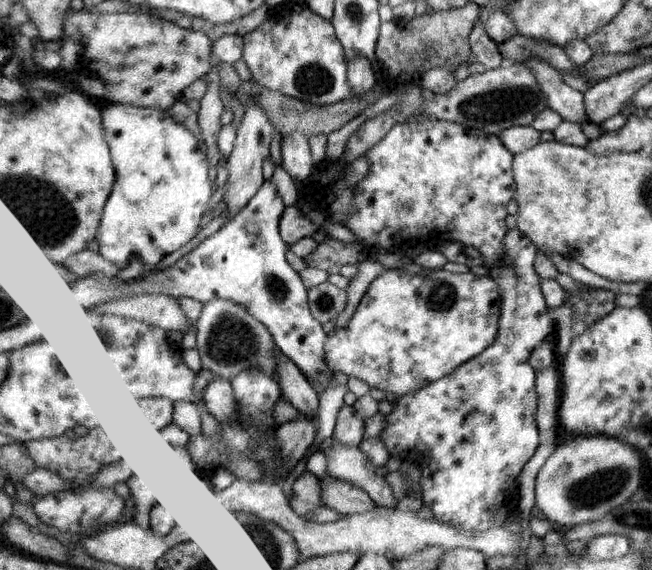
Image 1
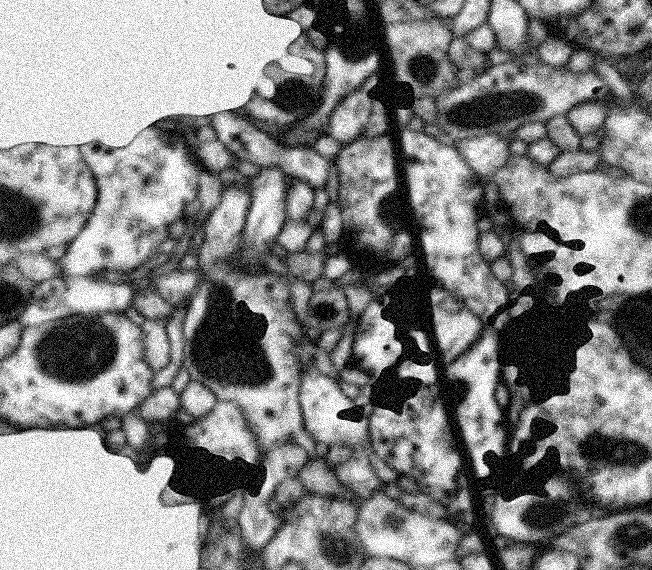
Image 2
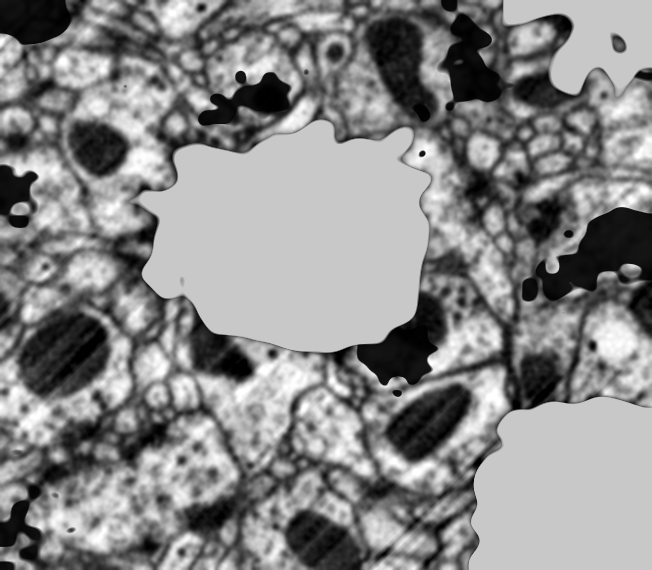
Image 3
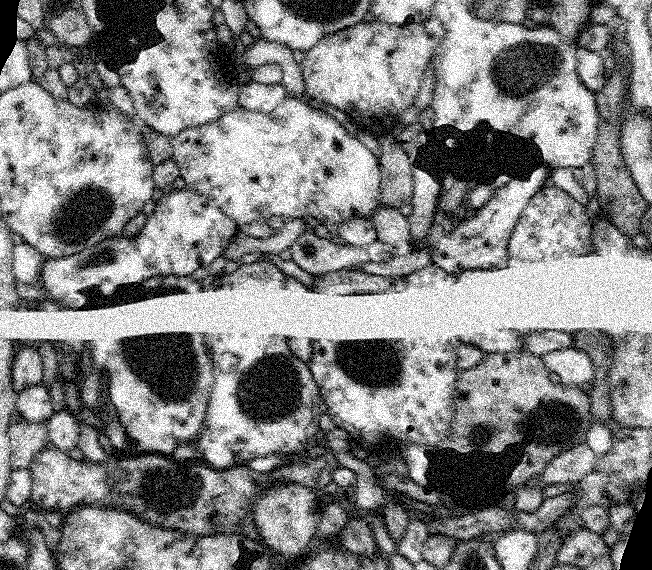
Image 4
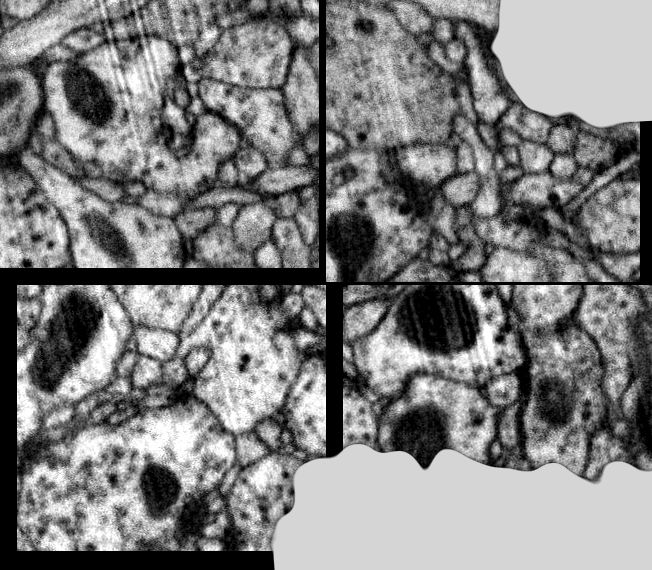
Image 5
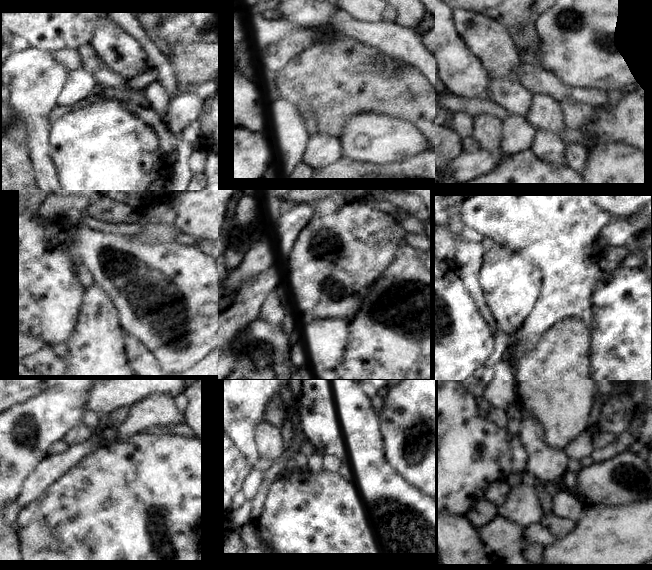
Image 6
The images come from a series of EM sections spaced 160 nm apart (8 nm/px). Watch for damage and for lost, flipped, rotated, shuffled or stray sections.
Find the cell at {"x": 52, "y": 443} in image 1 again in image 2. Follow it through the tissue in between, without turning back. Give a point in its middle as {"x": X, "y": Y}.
{"x": 164, "y": 404}

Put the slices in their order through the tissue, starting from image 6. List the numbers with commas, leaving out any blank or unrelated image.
6, 5, 4, 3, 2, 1

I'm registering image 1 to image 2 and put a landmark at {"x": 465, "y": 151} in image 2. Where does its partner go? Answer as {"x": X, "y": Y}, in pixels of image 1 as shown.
{"x": 489, "y": 140}

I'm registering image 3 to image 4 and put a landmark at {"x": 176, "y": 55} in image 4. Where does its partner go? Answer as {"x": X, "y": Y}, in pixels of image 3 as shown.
{"x": 155, "y": 477}

